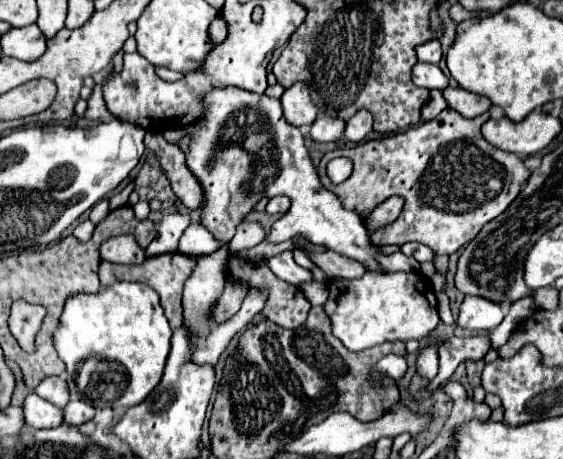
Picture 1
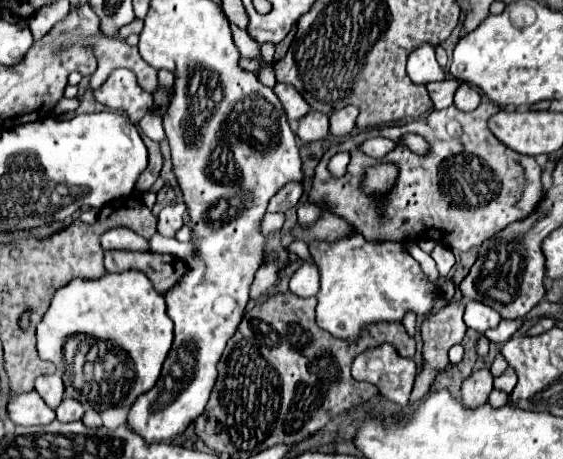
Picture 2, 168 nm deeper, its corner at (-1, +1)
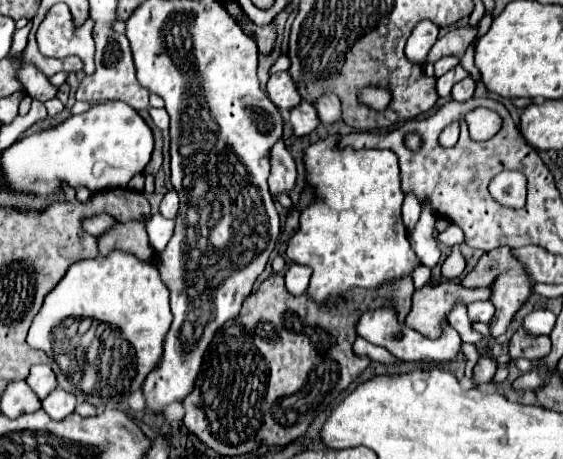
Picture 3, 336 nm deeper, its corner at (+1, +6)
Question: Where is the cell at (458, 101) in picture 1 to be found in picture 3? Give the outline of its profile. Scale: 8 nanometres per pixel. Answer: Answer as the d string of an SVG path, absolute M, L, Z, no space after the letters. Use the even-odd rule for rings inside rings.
M467 77L467 79L463 79L463 81L459 81L459 83L453 85L451 97L455 101L467 101L467 99L473 97L473 93L475 93L475 81L471 77Z

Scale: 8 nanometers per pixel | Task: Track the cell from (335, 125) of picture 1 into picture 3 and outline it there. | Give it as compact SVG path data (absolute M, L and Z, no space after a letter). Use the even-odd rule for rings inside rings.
M301 101L297 107L291 109L291 113L289 113L289 123L291 123L293 133L295 133L297 137L307 135L307 133L311 133L311 131L317 127L317 123L319 123L317 111L313 111L313 105L311 105L311 103Z

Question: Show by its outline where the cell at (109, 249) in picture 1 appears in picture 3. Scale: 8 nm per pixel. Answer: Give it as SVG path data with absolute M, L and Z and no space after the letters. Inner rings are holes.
M99 213L99 215L91 215L91 217L85 217L85 219L81 221L83 229L85 229L87 233L95 235L95 237L99 237L101 233L105 233L105 229L113 227L113 223L115 223L115 219L113 219L111 215L107 215L107 213Z

